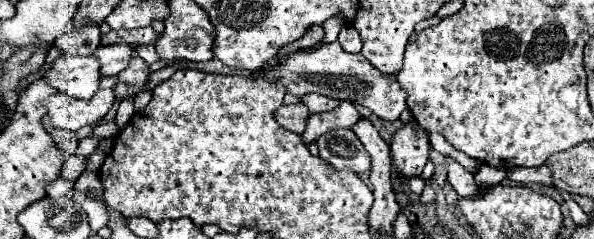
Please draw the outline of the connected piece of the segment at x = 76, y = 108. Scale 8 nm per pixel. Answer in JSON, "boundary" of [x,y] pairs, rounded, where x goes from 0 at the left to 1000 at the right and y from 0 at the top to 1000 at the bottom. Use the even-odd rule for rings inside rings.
{"boundary":[[[163,377],[150,418],[120,410],[116,393],[96,385],[76,410],[76,460],[93,536],[133,544],[146,519],[173,494],[190,444],[190,377]]]}

